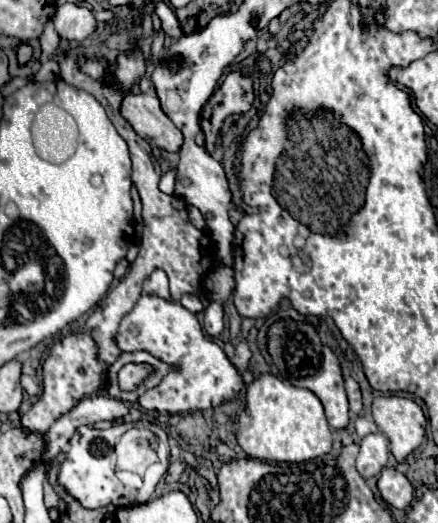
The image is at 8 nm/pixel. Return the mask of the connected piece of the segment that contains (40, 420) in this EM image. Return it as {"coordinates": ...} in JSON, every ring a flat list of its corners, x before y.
{"coordinates":[[68,333,54,343,50,357,44,361,42,369,44,369,42,395,38,397,38,403,34,403,30,411,22,415,24,429,38,433,46,433,48,427,56,419,66,415,70,409,74,409,80,399,98,393,104,387,100,373,104,373,108,365,96,359,96,343,92,343,92,337,88,333]]}

